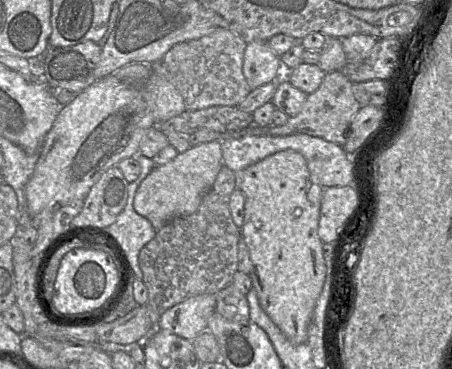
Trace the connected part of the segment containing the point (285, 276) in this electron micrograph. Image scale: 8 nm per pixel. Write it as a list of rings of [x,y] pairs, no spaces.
[[[286,149],[276,152],[246,167],[237,174],[237,187],[244,194],[244,222],[241,238],[251,259],[250,277],[261,308],[289,339],[301,344],[307,339],[316,301],[326,277],[323,242],[318,236],[318,224],[323,188],[311,179],[305,158],[299,152]]]

